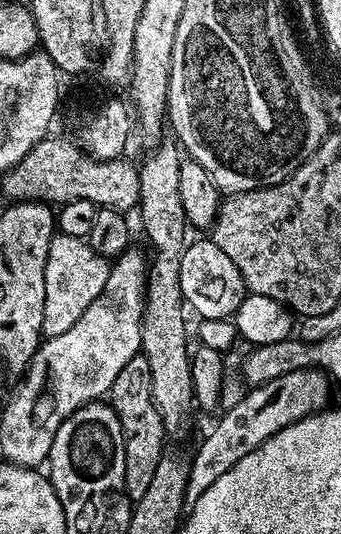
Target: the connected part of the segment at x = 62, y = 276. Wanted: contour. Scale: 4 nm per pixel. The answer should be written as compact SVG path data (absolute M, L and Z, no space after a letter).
M54 233L45 269L45 303L41 329L45 338L54 338L67 332L67 328L71 328L71 324L75 324L75 320L87 312L91 300L95 300L95 296L103 292L103 284L107 284L110 265L110 259L92 250L86 239Z

